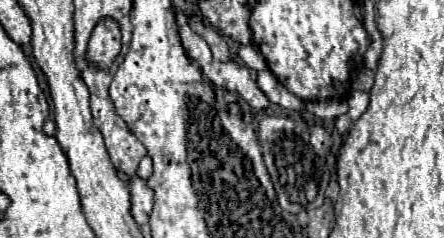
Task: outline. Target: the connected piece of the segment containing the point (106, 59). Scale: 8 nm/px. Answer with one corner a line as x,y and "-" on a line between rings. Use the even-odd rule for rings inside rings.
103,18
91,32
87,46
87,62
93,68
107,70
121,50
121,28
113,18

